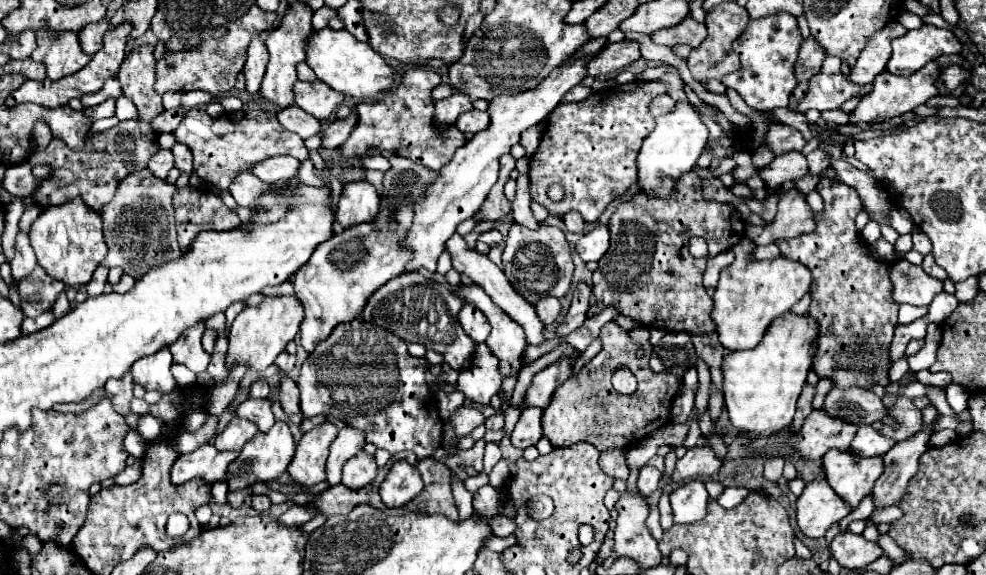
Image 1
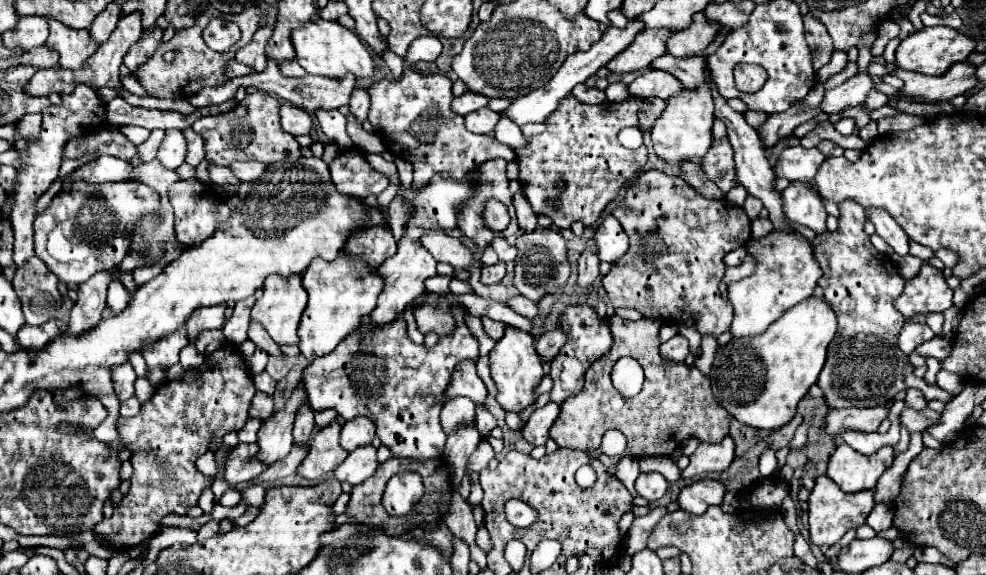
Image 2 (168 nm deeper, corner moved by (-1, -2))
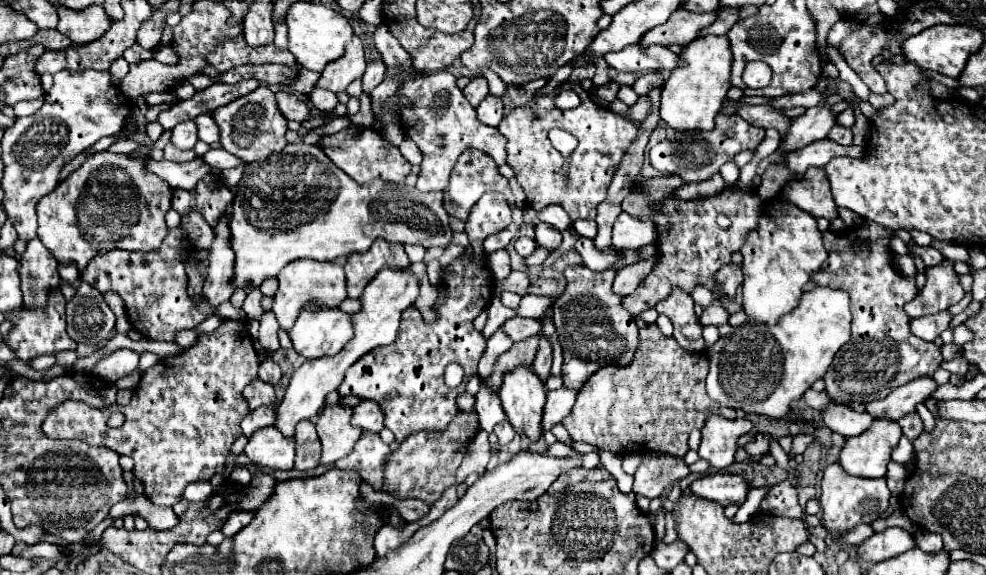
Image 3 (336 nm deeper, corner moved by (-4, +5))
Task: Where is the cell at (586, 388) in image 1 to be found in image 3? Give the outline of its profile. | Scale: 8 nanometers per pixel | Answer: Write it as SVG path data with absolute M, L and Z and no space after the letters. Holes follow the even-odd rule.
M649 324L641 328L641 346L637 350L635 360L627 368L619 366L603 366L597 370L577 394L577 402L571 414L561 422L573 440L581 440L601 450L609 450L615 454L625 454L639 450L645 446L645 452L671 454L683 458L689 450L687 438L693 428L703 428L705 418L711 414L719 414L723 418L735 418L735 410L725 408L713 402L705 392L705 376L709 370L709 358L705 352L685 352L675 338L663 336L657 324Z

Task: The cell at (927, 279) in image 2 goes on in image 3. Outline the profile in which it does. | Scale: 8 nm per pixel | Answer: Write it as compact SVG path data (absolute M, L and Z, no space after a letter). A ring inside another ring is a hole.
M945 260L935 268L927 268L927 284L915 296L915 300L905 306L905 312L909 314L909 318L937 314L957 304L963 296L965 292L957 280L953 264Z

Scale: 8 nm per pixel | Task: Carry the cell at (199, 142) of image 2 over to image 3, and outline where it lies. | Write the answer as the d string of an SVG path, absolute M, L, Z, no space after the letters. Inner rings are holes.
M201 114L197 116L197 126L199 126L199 140L213 144L219 140L219 132L217 132L217 122L213 120L211 114Z

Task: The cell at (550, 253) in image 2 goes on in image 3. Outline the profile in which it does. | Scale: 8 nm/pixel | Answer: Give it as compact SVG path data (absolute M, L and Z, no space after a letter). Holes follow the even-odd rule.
M537 224L535 226L535 242L545 246L547 250L555 250L561 244L561 232L551 224Z

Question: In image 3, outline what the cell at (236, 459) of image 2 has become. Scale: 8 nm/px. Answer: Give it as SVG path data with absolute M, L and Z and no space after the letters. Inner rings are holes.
M275 426L257 430L247 442L247 456L273 470L291 470L295 466L295 440L281 436Z

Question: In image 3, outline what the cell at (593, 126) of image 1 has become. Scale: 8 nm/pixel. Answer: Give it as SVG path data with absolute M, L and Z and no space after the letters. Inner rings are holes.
M563 82L549 96L537 98L535 118L533 100L511 110L499 124L499 132L507 138L507 164L513 168L517 182L525 190L529 208L543 210L549 204L559 204L573 222L579 218L593 218L597 214L597 204L605 200L623 152L637 138L637 126L631 120L595 104L577 82ZM561 90L575 90L581 98L581 104L573 110L555 108L553 98ZM551 128L563 128L579 140L579 146L571 156L561 156L559 150L549 144L547 134Z

